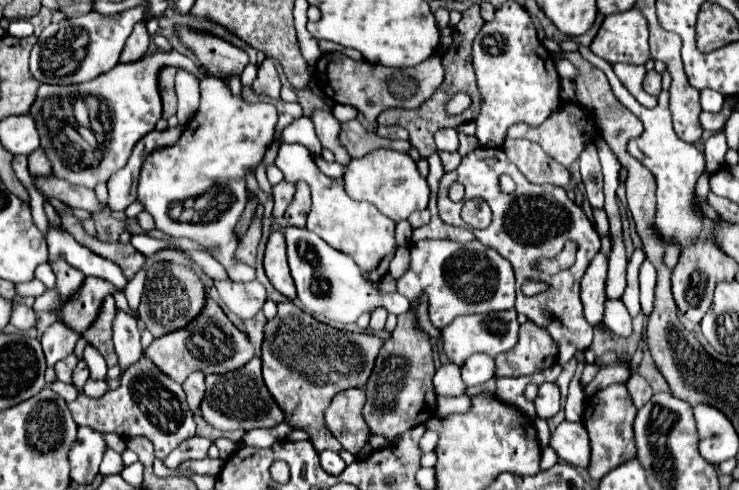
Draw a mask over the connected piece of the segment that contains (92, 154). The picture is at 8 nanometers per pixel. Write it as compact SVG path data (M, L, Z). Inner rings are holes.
M172 49L157 51L151 56L143 56L141 60L131 62L131 64L117 64L115 68L111 68L109 72L97 76L95 80L91 80L87 84L61 86L61 88L59 86L45 86L45 84L41 86L41 90L37 94L37 100L33 102L29 114L35 118L35 124L37 124L37 130L39 130L39 136L41 136L41 148L45 150L45 154L51 162L53 174L57 178L63 178L71 184L81 184L81 186L87 186L87 188L95 188L97 184L107 182L113 172L117 172L119 168L123 168L127 164L127 158L131 156L131 150L137 144L137 140L141 136L145 136L147 132L151 132L155 128L157 120L161 118L161 98L159 98L159 90L157 90L157 74L159 74L159 68L163 68L163 66L184 68L199 81L209 76L207 73L201 73L199 67L195 65L190 57L179 54L177 50ZM69 90L77 90L79 94L99 96L111 112L111 126L113 126L111 128L111 138L109 138L109 144L105 148L105 154L101 154L101 158L99 158L99 150L89 150L89 148L79 146L79 148L71 148L71 158L63 160L63 158L59 158L59 154L53 146L49 128L47 128L45 118L43 118L43 100L45 98L55 98L55 96L57 98L67 96Z

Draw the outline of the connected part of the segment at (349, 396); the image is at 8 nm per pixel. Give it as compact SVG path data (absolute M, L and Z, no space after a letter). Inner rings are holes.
M347 390L335 396L335 400L325 412L325 422L329 430L351 454L357 454L367 444L369 438L369 428L361 412L363 406L365 406L365 392Z

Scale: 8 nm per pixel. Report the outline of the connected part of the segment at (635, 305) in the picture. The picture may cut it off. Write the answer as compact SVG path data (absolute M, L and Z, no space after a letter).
M635 250L633 256L629 258L629 266L627 266L627 288L625 288L621 300L627 306L631 316L637 316L641 310L641 306L639 306L639 268L641 268L643 260L645 260L645 252Z

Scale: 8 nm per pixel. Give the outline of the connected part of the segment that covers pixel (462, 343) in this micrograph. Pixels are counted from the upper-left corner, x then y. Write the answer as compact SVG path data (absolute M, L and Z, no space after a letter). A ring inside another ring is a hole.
M515 308L505 310L505 312L493 312L489 316L479 316L479 314L457 316L449 326L445 326L441 330L443 352L457 366L461 366L475 352L483 352L483 354L495 358L497 354L507 352L517 344L517 332L519 332L519 322L517 322Z

